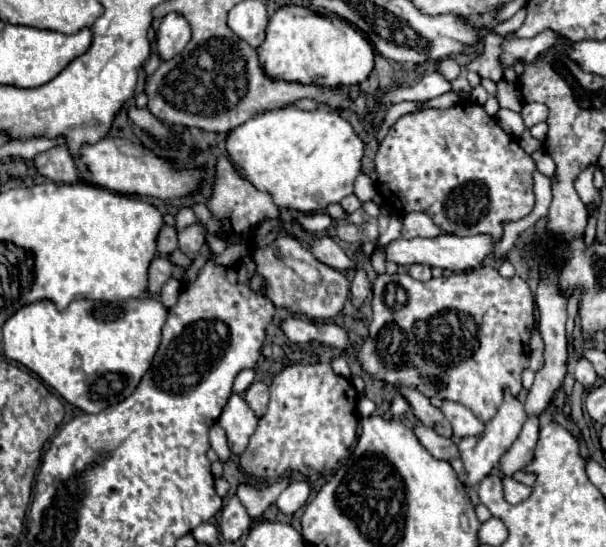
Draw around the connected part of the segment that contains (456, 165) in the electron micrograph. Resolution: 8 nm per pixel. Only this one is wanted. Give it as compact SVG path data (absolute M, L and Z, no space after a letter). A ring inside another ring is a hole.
M458 103L454 107L448 109L422 109L416 113L408 113L404 117L400 117L388 131L388 135L384 137L384 141L378 147L378 153L374 157L374 165L376 165L376 173L378 173L378 191L384 199L384 203L396 213L396 215L408 215L412 211L422 211L428 217L432 217L432 221L446 233L450 235L478 235L478 233L490 233L494 239L502 237L502 229L504 223L510 221L518 221L524 219L532 207L534 207L534 191L532 191L532 173L536 169L532 157L516 143L514 137L510 137L498 123L494 117L490 117L482 105L478 103Z

